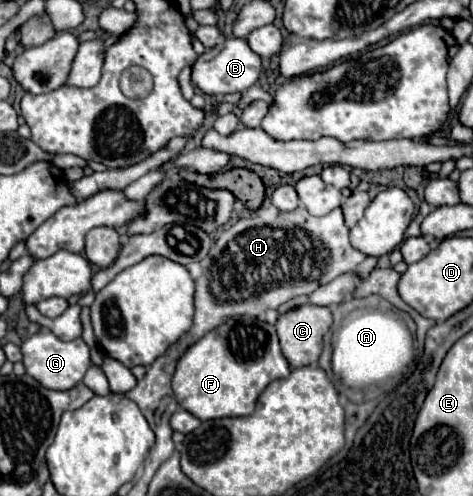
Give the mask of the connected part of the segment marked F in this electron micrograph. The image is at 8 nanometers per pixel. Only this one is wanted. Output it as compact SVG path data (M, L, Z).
M243 315L209 331L179 359L173 375L177 403L201 421L223 417L245 417L255 411L257 397L275 379L287 377L289 363L281 353L275 327Z

